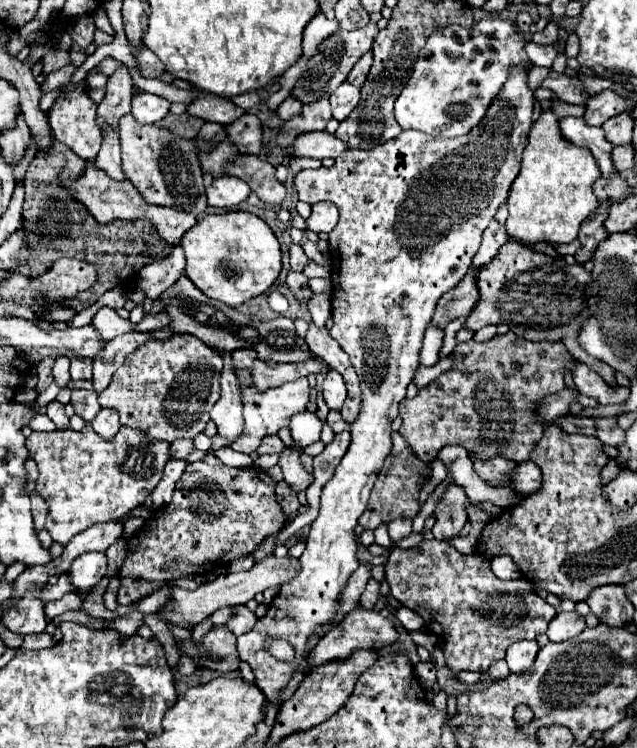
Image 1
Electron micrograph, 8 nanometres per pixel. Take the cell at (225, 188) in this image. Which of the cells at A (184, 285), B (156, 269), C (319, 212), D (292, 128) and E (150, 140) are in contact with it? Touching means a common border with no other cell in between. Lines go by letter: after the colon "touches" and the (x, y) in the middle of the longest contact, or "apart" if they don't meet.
A: apart
B: apart
C: apart
D: apart
E: touches (206, 199)

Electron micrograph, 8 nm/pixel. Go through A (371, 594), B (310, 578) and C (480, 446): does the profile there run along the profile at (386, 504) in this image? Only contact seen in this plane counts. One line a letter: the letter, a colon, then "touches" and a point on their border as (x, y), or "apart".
A: apart
B: touches (373, 484)
C: touches (411, 448)

